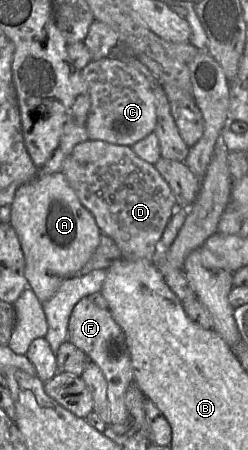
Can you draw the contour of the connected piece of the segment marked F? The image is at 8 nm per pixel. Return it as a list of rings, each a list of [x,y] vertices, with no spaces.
[[[83,297],[71,312],[67,342],[82,350],[102,371],[107,382],[107,398],[110,405],[109,425],[125,422],[128,417],[125,396],[127,389],[133,384],[133,370],[125,334],[110,311],[99,308]]]

